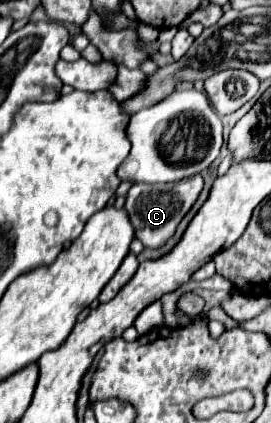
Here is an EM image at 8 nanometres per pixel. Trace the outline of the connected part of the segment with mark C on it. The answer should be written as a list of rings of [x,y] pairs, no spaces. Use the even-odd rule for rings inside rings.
[[[193,175],[189,179],[181,179],[177,183],[159,183],[159,185],[147,185],[147,183],[133,183],[133,187],[127,193],[125,211],[131,219],[131,225],[135,229],[135,237],[145,247],[161,247],[177,229],[179,221],[185,217],[185,213],[191,209],[195,199],[199,197],[203,189],[201,175]]]

